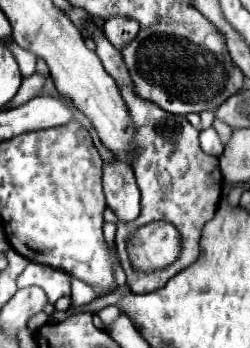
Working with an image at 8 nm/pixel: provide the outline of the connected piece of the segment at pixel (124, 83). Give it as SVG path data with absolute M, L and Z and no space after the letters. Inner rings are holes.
M86 21L86 31L90 33L90 37L96 43L96 55L100 57L104 69L114 77L114 81L122 93L122 99L126 101L132 127L136 131L132 169L136 173L136 181L138 181L138 187L142 193L142 209L140 209L140 217L134 223L132 221L118 223L116 251L118 251L118 259L126 271L128 287L134 293L150 293L150 291L164 287L168 283L168 279L172 279L176 273L180 273L182 269L186 269L198 261L202 227L214 217L218 203L220 203L222 173L218 167L218 157L212 157L200 149L200 143L198 143L200 131L188 123L186 115L166 113L158 105L136 97L134 89L132 89L134 87L132 79L128 75L128 69L122 61L120 51L104 37L104 31L100 31L92 21ZM152 221L170 221L172 225L176 225L184 237L184 251L182 251L180 259L174 265L166 267L164 271L156 271L152 275L138 275L128 263L126 239L136 227L142 227Z

